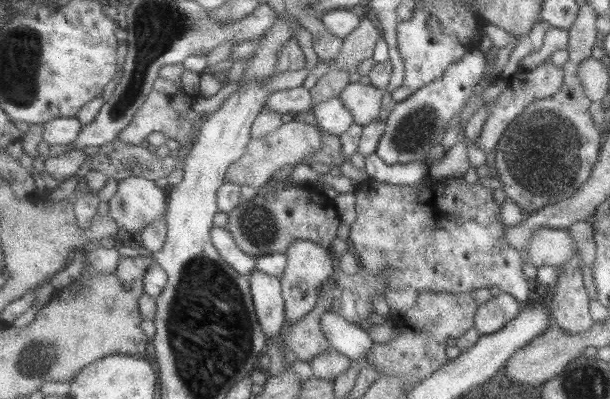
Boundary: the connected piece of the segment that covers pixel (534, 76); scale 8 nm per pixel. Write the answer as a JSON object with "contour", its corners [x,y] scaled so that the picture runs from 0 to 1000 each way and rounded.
{"contour":[[[898,148],[892,160],[880,165],[877,175],[857,178],[849,175],[833,198],[833,218],[815,243],[815,258],[808,261],[808,248],[797,263],[805,278],[798,293],[787,341],[782,348],[782,366],[802,383],[803,376],[815,371],[815,363],[828,341],[828,326],[849,296],[874,256],[889,248],[902,248],[910,236],[915,236],[923,223],[925,175],[905,160]]]}

